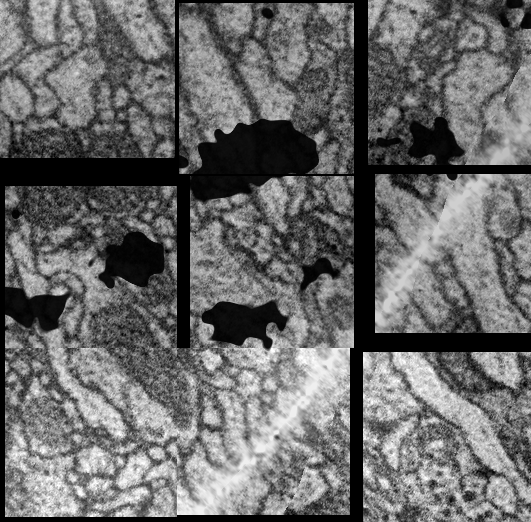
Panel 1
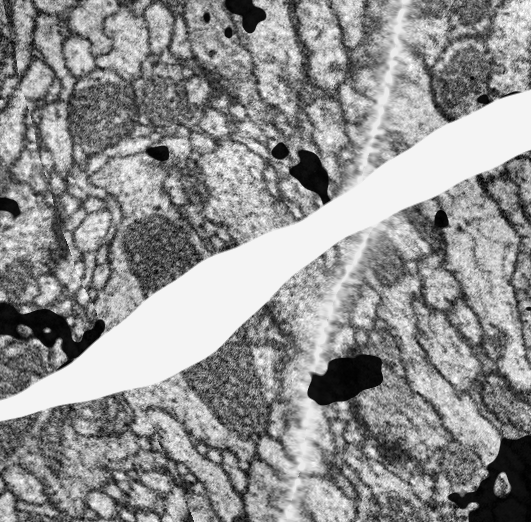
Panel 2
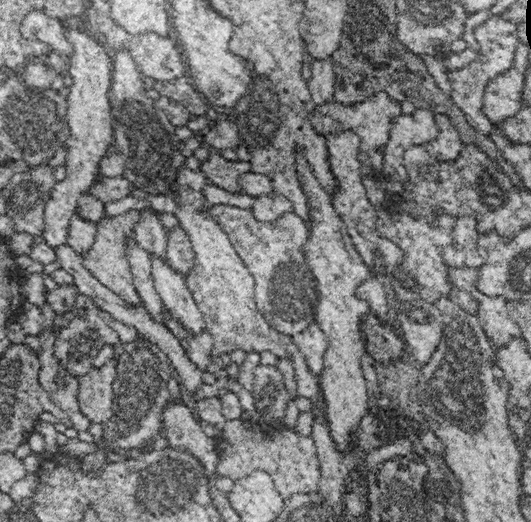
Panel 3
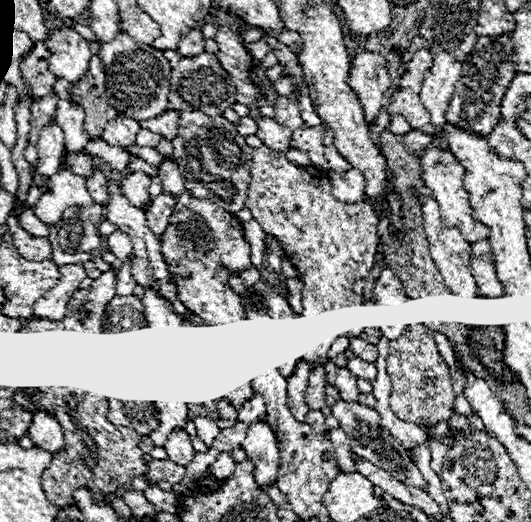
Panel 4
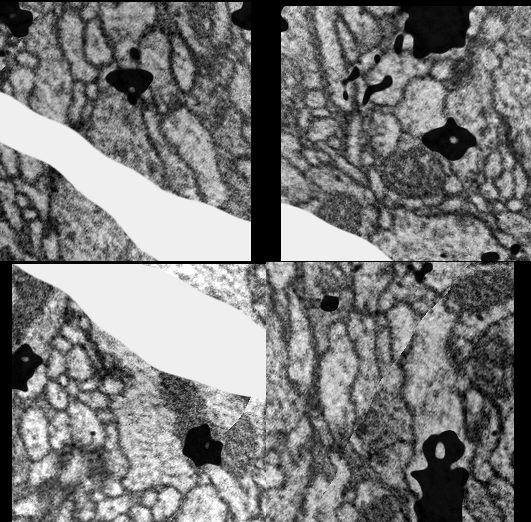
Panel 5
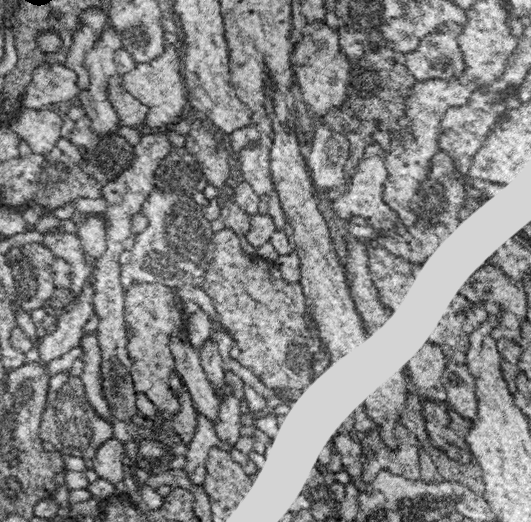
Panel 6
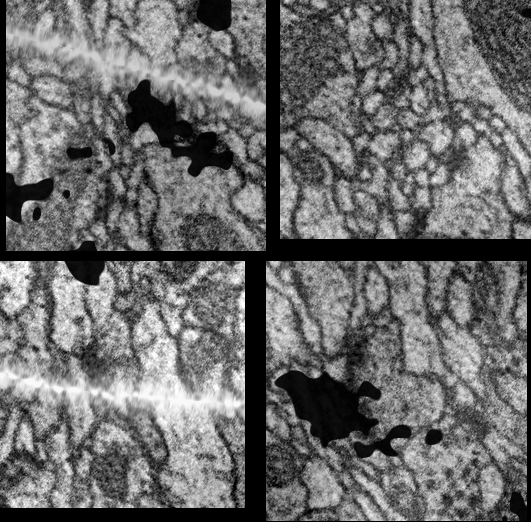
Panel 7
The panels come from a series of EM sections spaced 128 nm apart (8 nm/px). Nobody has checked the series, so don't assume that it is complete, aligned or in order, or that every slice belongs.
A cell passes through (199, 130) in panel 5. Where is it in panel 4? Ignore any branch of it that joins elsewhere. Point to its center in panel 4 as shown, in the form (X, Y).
(450, 252)

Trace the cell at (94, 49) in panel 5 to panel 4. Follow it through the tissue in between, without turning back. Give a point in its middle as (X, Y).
(389, 294)

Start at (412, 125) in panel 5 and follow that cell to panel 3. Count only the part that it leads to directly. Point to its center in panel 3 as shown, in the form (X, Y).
(140, 10)

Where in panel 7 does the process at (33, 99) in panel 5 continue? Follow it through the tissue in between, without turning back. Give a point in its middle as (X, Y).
(24, 487)

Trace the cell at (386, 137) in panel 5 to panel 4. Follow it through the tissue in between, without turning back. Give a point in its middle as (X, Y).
(104, 12)

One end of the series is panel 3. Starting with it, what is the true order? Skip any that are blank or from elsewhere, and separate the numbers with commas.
3, 6, 4, 1, 2, 7, 5

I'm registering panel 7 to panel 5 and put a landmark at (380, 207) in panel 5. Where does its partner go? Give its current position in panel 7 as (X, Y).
(124, 138)

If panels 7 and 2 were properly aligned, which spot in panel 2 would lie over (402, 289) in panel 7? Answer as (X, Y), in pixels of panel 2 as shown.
(396, 298)

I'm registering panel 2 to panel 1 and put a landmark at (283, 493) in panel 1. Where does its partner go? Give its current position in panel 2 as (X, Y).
(327, 485)

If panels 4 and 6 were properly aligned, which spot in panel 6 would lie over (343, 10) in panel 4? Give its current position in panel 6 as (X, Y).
(304, 92)

